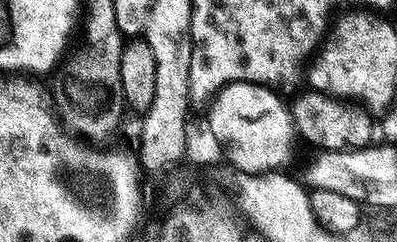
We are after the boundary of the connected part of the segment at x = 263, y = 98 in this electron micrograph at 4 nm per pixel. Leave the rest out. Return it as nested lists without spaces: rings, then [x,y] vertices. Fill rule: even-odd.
[[[231,81],[217,89],[210,98],[212,101],[207,117],[211,122],[211,130],[228,147],[227,157],[232,166],[262,174],[280,168],[279,165],[286,159],[291,141],[295,139],[294,126],[291,123],[290,110],[274,93],[272,88],[258,82]]]

